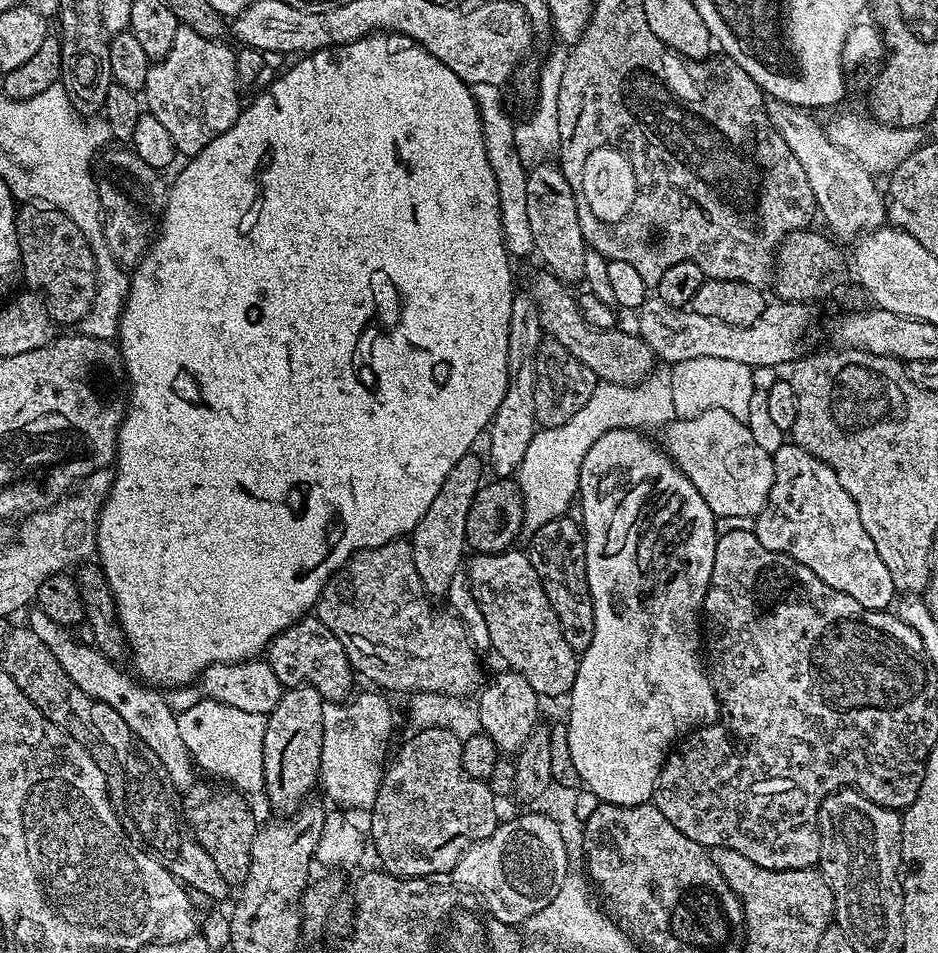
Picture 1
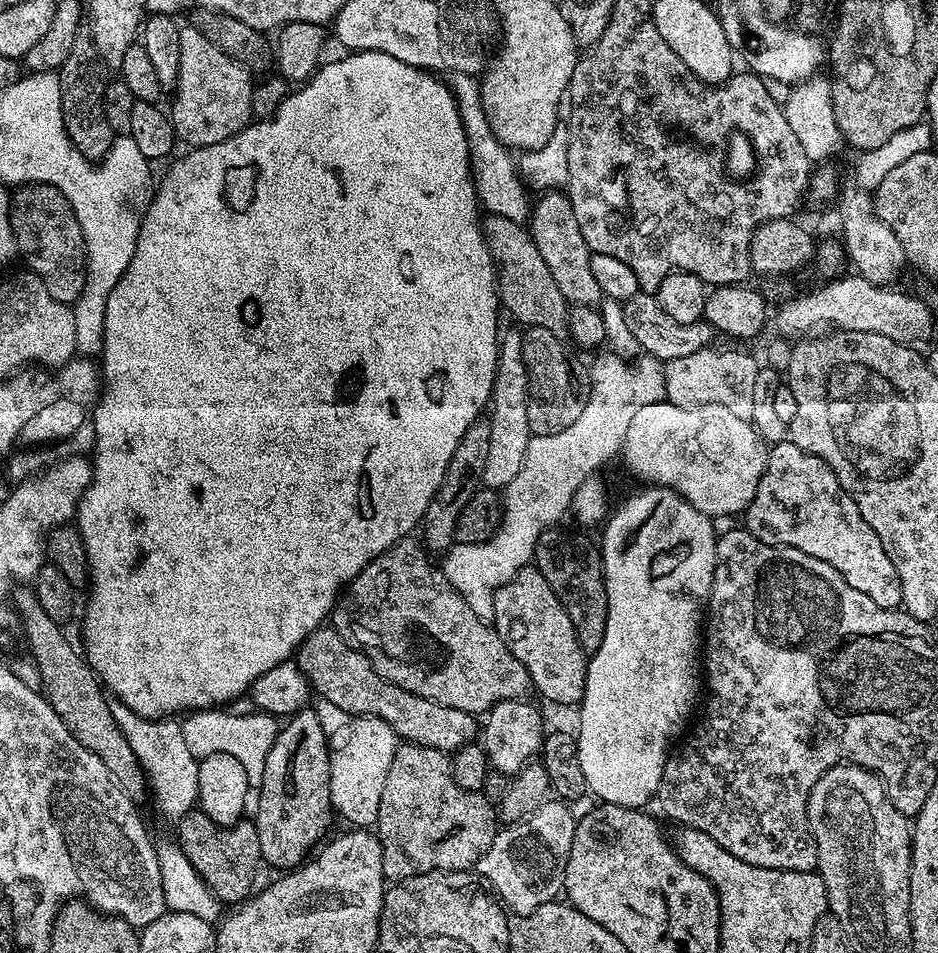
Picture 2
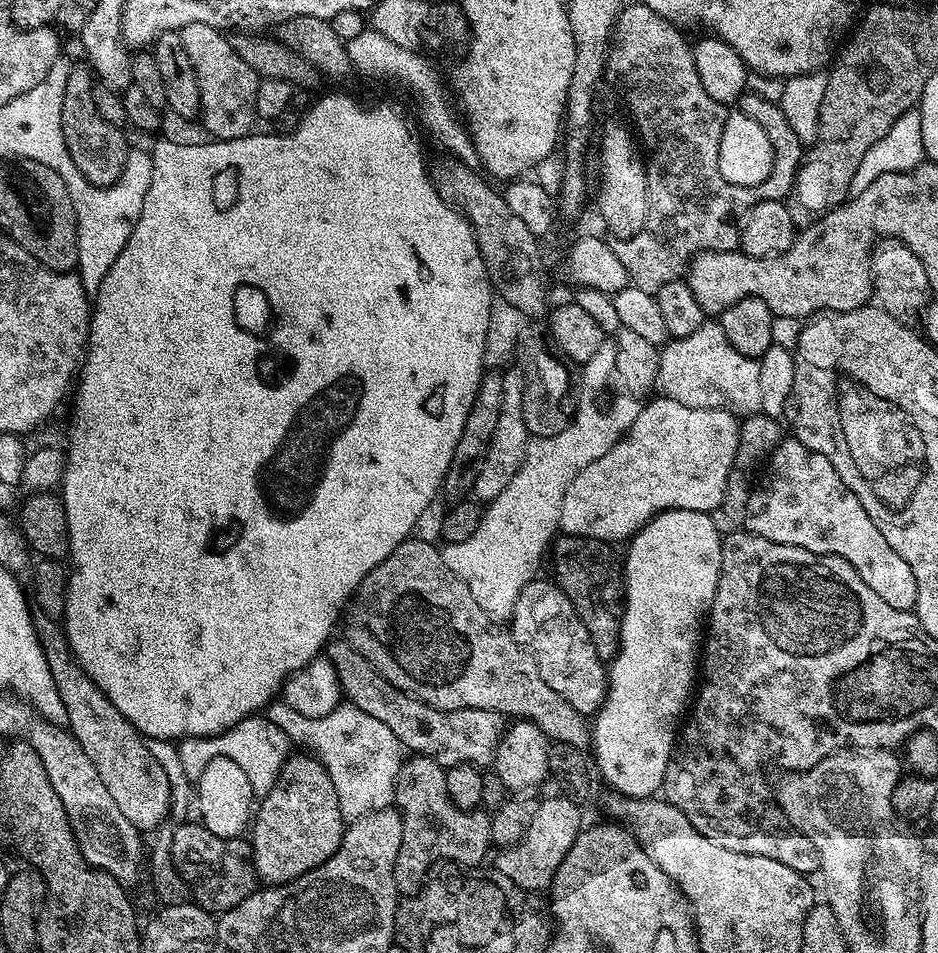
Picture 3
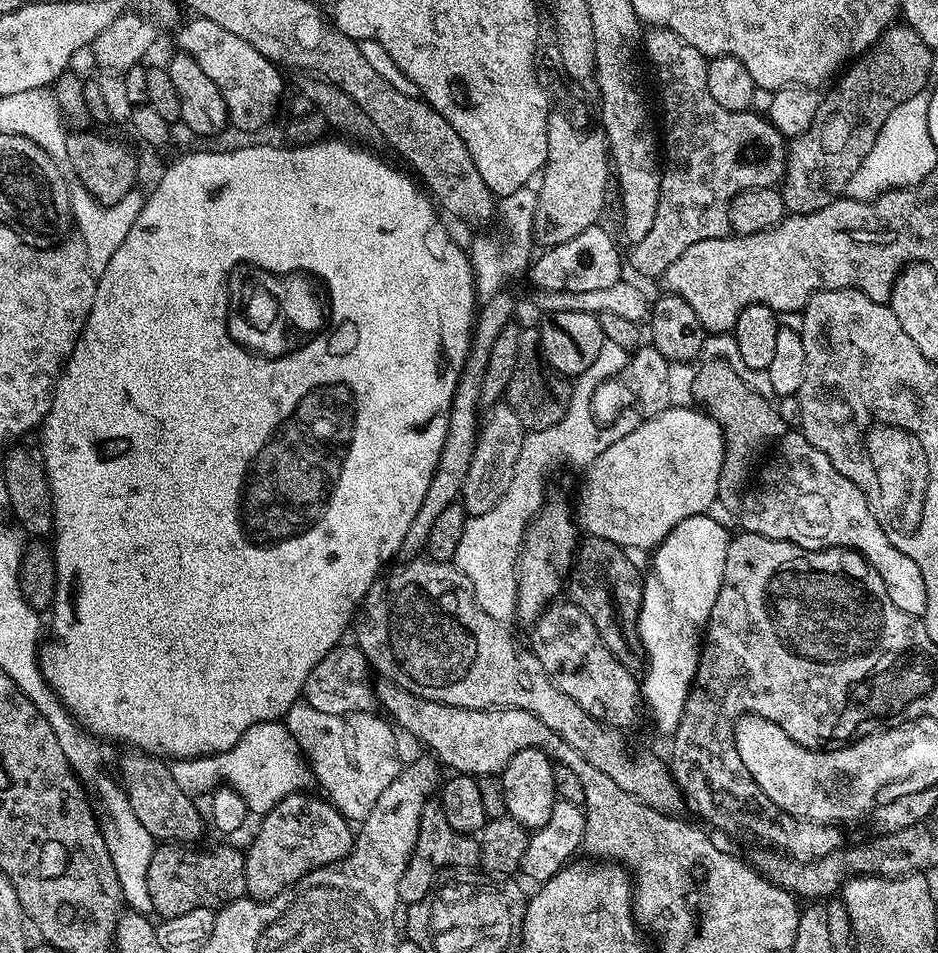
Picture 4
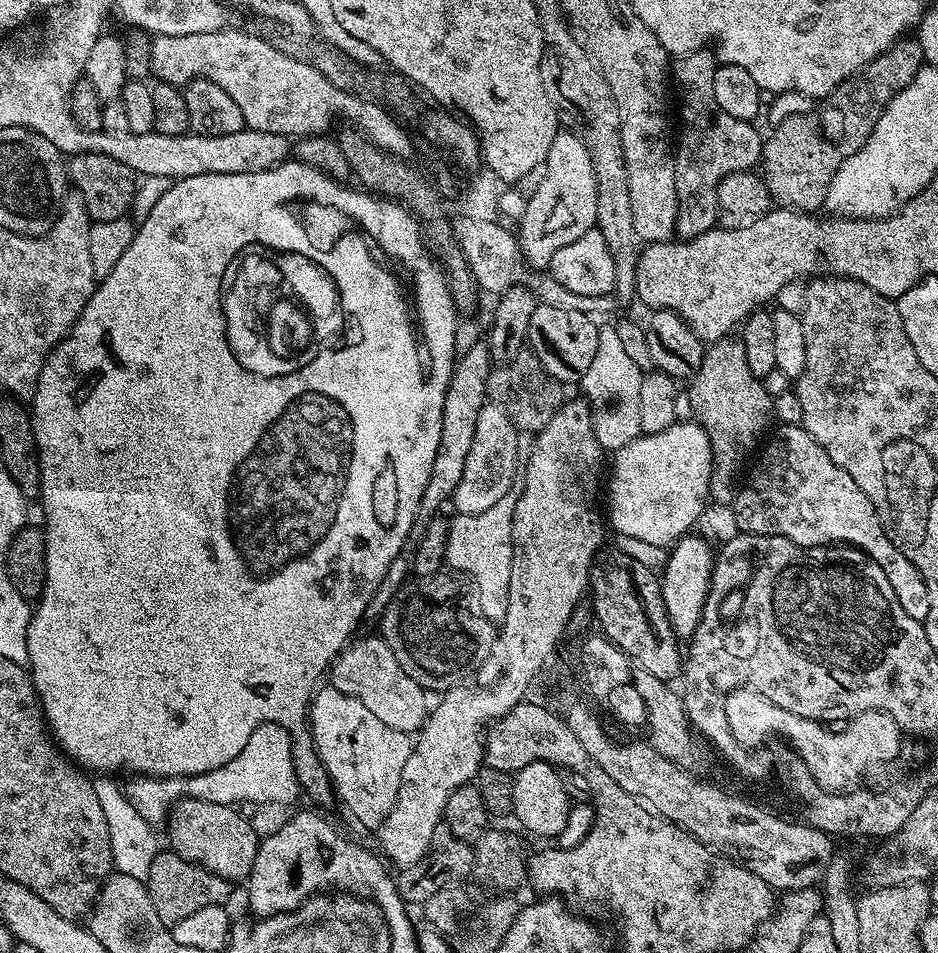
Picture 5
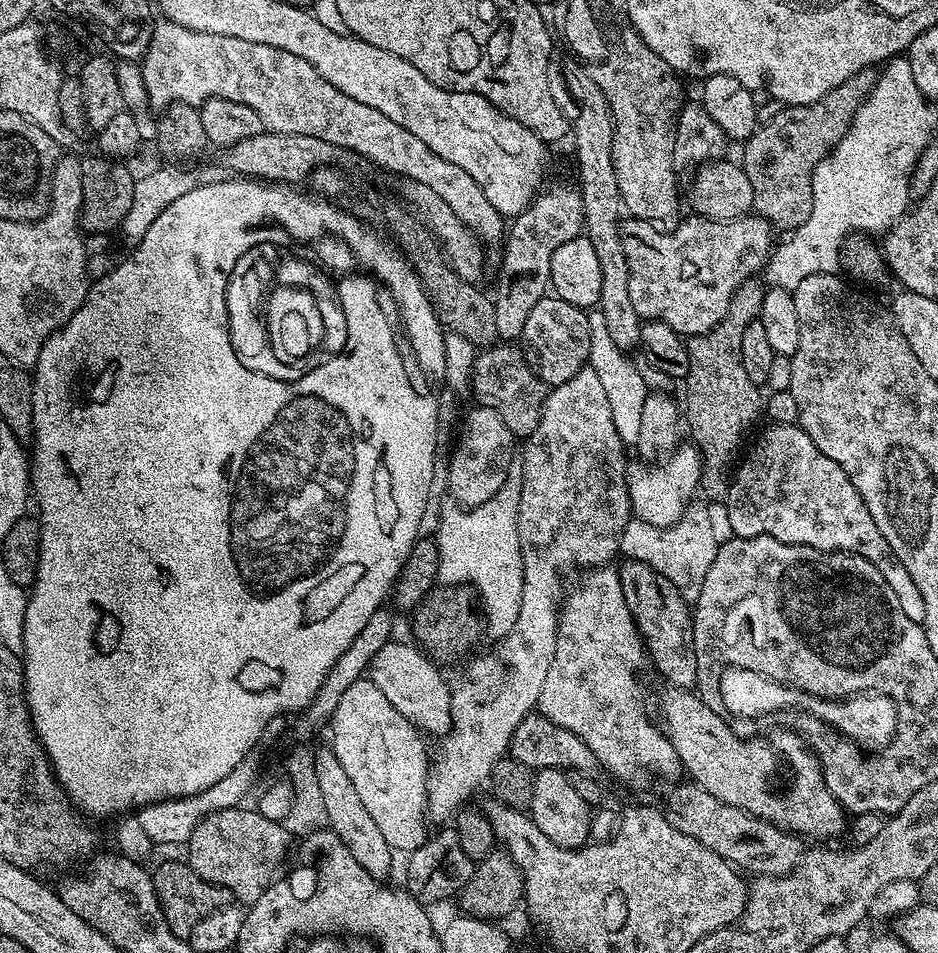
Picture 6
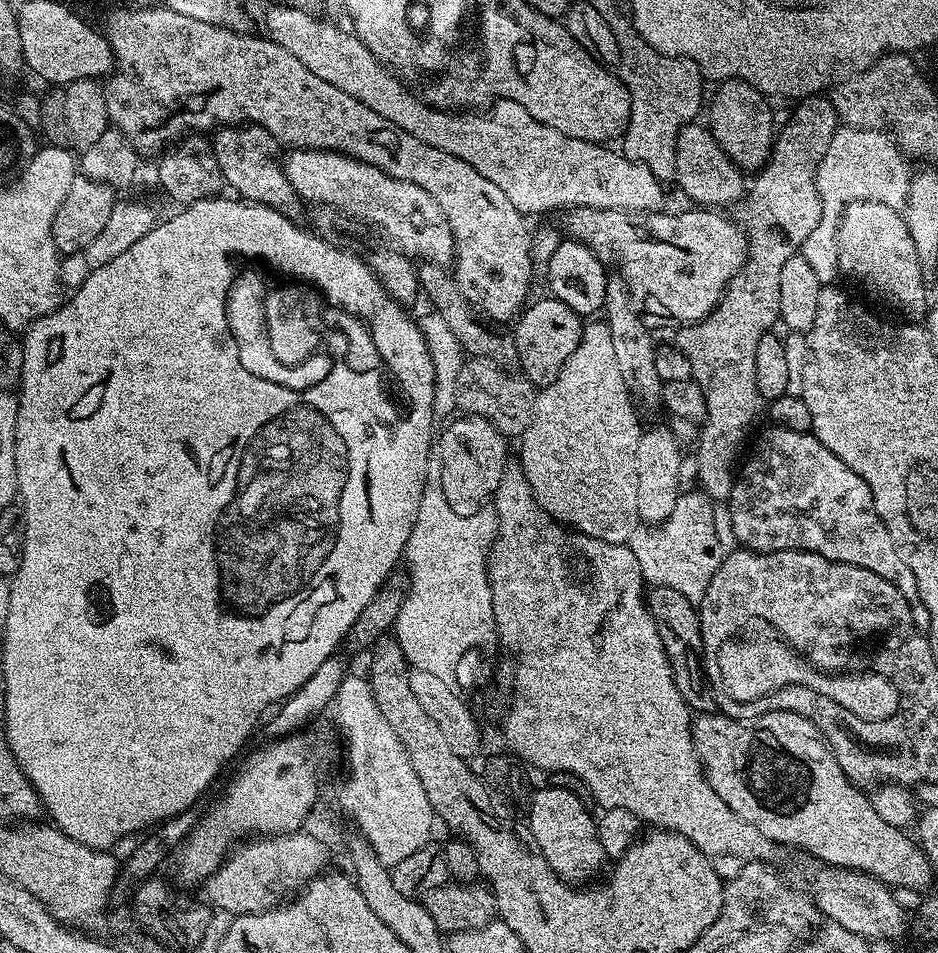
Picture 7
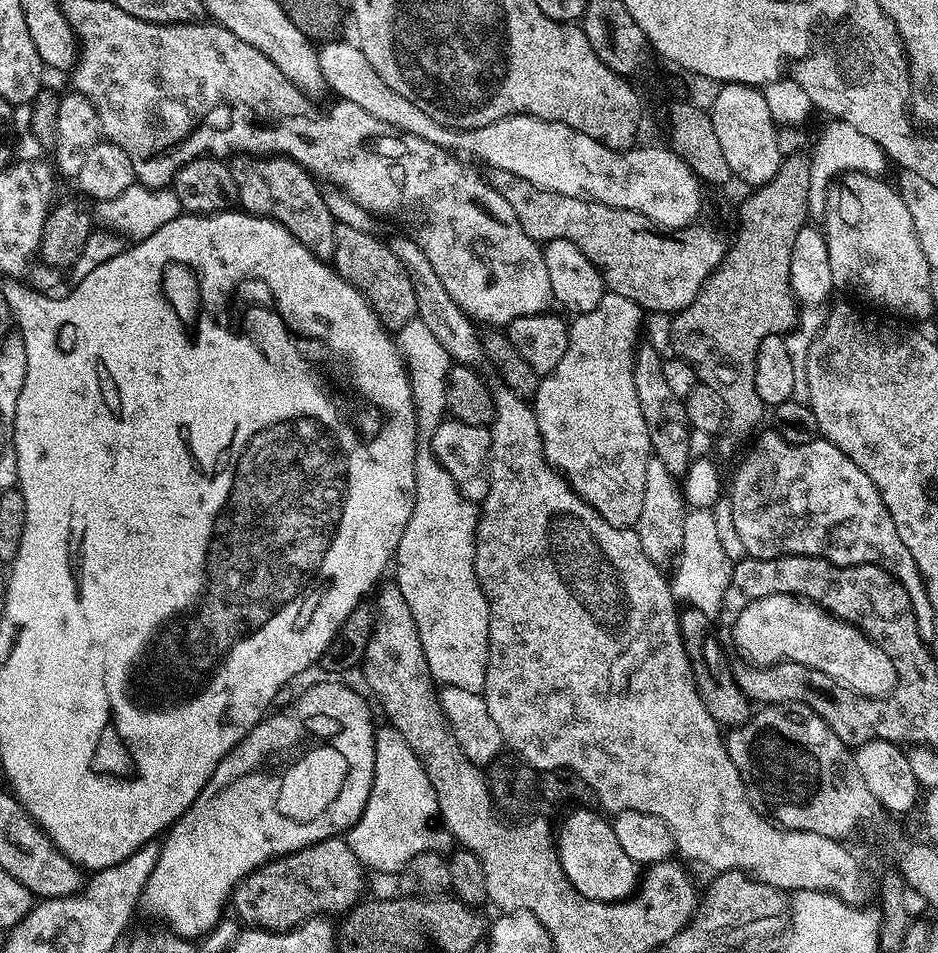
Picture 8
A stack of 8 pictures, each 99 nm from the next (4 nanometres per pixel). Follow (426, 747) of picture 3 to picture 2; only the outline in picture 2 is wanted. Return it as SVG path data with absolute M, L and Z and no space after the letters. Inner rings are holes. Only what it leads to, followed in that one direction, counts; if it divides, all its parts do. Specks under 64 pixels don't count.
M321 626L312 631L296 649L294 663L300 667L302 674L308 679L311 691L326 702L334 702L338 710L346 710L355 716L373 716L382 718L390 730L401 741L418 746L430 746L434 750L442 750L449 754L458 751L462 746L473 743L478 736L478 720L471 712L454 710L450 706L442 706L438 702L430 702L418 694L410 694L410 690L402 690L402 686L394 686L376 673L374 666L361 652L354 650L337 634L331 626Z

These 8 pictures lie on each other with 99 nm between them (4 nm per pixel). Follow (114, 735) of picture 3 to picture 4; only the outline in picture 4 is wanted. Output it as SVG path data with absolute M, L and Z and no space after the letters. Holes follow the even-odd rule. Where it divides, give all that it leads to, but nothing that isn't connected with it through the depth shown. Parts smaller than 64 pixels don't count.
M124 750L124 752L120 756L120 774L118 773L119 779L122 781L122 787L126 794L126 798L130 802L130 807L134 810L134 815L138 818L139 822L142 822L143 826L145 826L146 830L150 832L156 842L196 842L200 835L204 832L204 822L206 826L206 820L203 816L200 817L200 812L195 808L193 801L189 798L189 796L184 793L182 790L178 790L178 786L174 783L174 774L172 773L171 767L161 757L158 756L149 756L148 753L142 752L139 750Z

